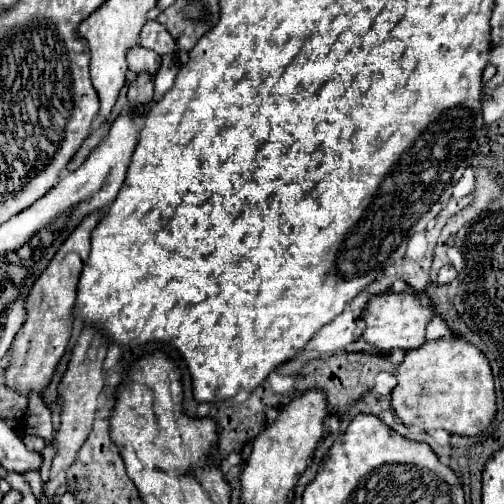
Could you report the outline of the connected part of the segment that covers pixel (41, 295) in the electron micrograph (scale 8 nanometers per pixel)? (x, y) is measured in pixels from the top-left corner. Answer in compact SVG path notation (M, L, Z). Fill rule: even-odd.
M94 212L82 224L78 224L78 228L72 232L72 238L68 238L60 246L56 256L50 260L48 268L36 278L36 282L30 288L30 294L26 296L26 320L10 346L10 352L6 356L8 366L4 368L6 386L18 394L24 396L28 396L30 392L40 394L50 384L56 366L66 352L72 330L70 316L76 298L76 284L82 266L90 254L90 232L98 224L100 216L102 214Z

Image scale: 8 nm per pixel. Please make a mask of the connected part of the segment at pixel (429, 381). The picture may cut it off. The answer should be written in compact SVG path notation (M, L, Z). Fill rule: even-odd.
M464 338L428 340L420 348L408 350L404 362L396 368L396 378L398 384L392 390L392 408L406 426L416 426L424 432L444 428L450 434L478 436L496 416L496 390L488 358Z

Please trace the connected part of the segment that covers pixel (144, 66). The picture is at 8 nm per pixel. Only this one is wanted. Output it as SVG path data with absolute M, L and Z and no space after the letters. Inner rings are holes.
M144 46L130 48L126 60L128 60L128 68L132 72L150 72L150 74L156 74L156 70L160 68L160 62L162 62L162 58L156 52L152 52Z

